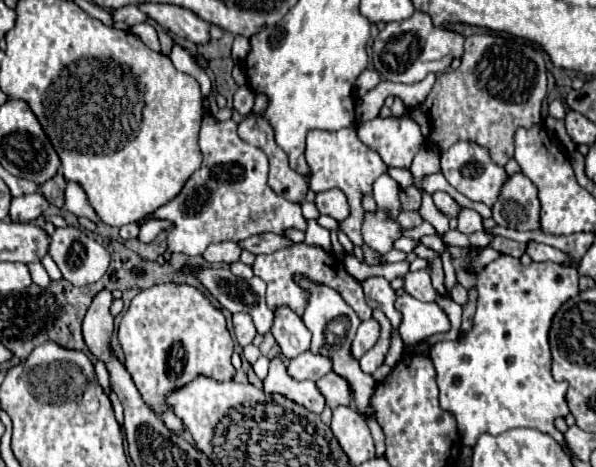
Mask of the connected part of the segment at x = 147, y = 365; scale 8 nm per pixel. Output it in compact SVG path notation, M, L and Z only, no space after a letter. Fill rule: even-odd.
M167 283L139 291L123 313L117 335L125 353L125 367L143 401L155 413L167 409L165 399L171 389L187 385L197 375L207 375L217 381L231 381L235 375L231 365L233 339L227 331L225 317L195 287Z

